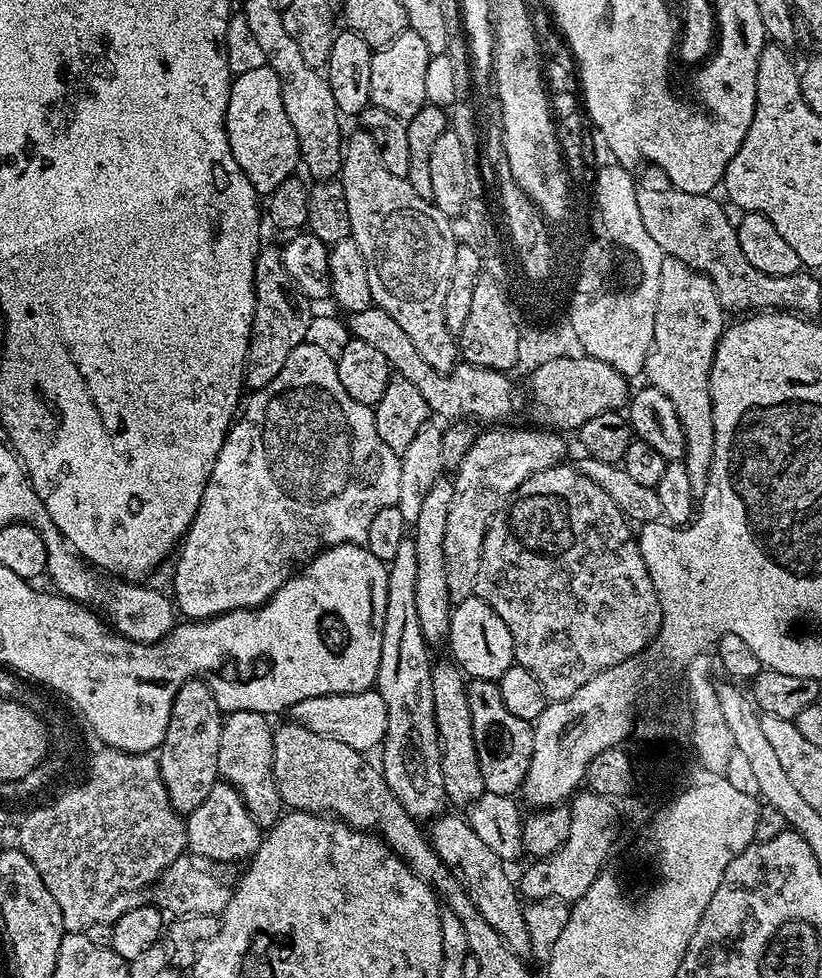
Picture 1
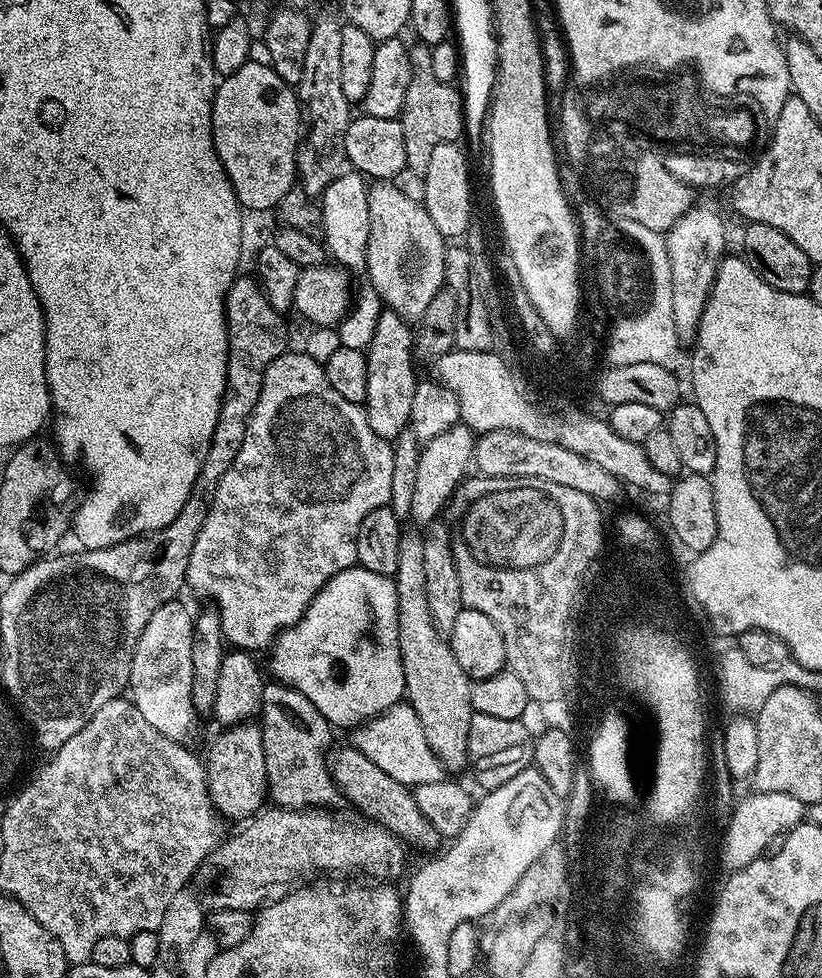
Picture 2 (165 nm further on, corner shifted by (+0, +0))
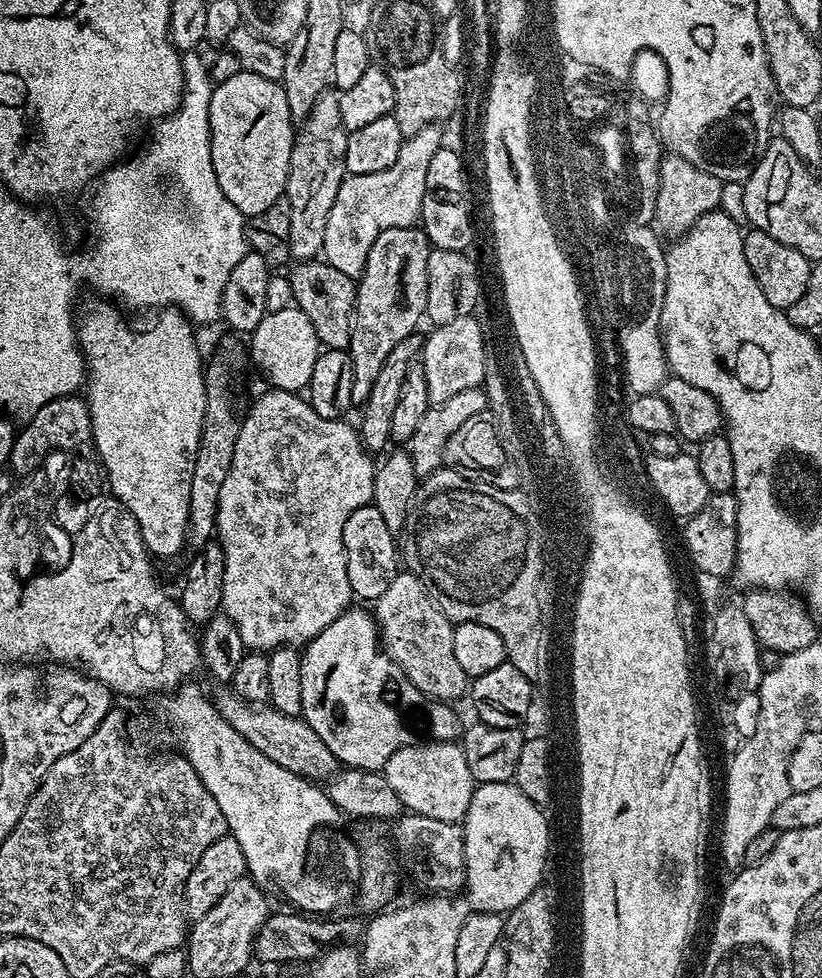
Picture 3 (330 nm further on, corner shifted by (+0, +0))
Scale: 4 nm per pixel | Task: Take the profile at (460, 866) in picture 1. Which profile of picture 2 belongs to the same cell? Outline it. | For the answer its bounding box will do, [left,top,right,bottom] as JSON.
[328,748,441,848]

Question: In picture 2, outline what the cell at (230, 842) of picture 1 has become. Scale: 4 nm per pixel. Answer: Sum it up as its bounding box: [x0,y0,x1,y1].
[206,722,268,821]

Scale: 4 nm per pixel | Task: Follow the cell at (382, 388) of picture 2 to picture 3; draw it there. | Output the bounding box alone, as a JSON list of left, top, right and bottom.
[346,227,430,406]

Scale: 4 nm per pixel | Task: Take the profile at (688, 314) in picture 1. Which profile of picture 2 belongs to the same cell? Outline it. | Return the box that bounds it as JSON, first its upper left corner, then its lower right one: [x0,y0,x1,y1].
[664,203,725,338]

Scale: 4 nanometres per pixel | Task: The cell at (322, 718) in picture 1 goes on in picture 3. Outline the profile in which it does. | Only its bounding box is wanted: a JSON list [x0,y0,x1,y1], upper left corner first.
[382,742,474,824]

